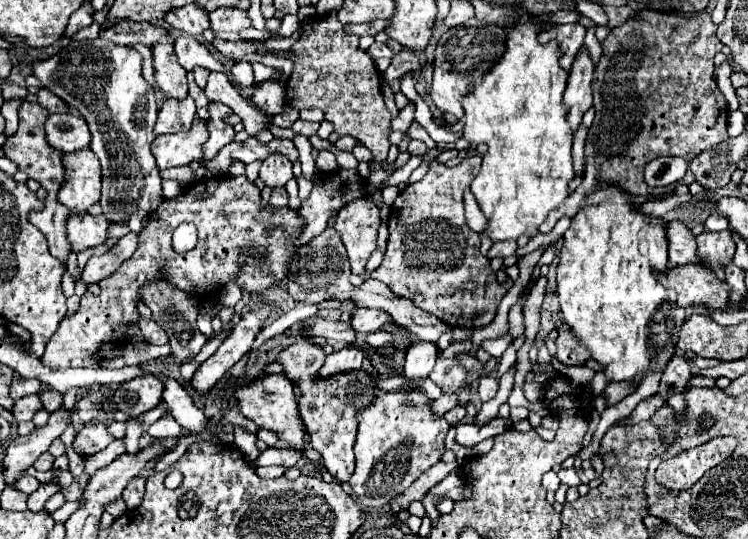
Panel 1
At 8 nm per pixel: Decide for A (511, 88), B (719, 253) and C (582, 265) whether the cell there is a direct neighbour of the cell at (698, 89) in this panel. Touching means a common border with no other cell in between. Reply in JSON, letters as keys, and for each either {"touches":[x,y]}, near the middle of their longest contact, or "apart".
{"A":{"touches":[553,211]},"B":"apart","C":{"touches":[595,190]}}

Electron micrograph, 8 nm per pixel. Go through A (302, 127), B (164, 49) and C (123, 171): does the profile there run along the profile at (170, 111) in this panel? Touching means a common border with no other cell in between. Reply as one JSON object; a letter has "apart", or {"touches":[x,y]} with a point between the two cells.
{"A":"apart","B":{"touches":[176,99]},"C":{"touches":[154,123]}}

